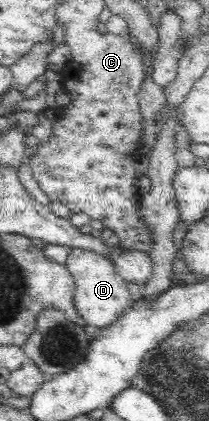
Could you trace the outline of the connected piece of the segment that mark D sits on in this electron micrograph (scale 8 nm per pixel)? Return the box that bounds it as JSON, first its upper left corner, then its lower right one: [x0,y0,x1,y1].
[65,248,131,328]

